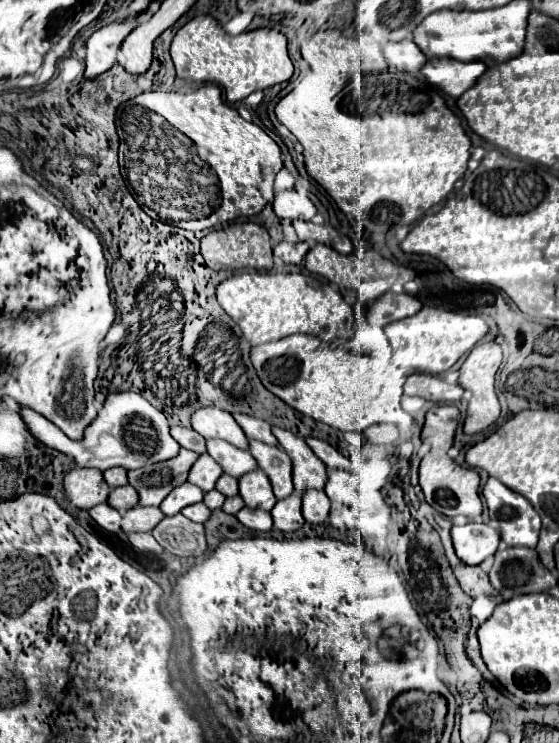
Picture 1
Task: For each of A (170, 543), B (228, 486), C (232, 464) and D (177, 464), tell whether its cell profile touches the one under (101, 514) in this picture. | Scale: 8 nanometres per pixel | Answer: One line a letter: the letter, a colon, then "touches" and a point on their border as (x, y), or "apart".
A: apart
B: apart
C: apart
D: apart

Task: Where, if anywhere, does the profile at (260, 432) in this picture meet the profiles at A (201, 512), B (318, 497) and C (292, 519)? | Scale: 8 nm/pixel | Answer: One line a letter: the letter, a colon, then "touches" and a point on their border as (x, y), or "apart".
A: apart
B: apart
C: apart

